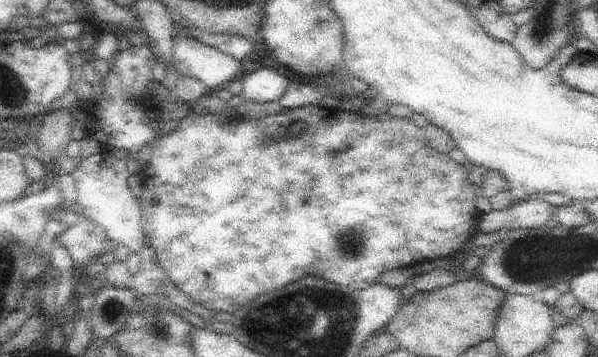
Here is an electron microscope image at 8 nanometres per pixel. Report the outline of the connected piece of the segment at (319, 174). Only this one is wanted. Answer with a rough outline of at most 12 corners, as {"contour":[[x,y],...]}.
{"contour":[[383,113],[198,115],[143,231],[211,311],[472,247],[469,166]]}

